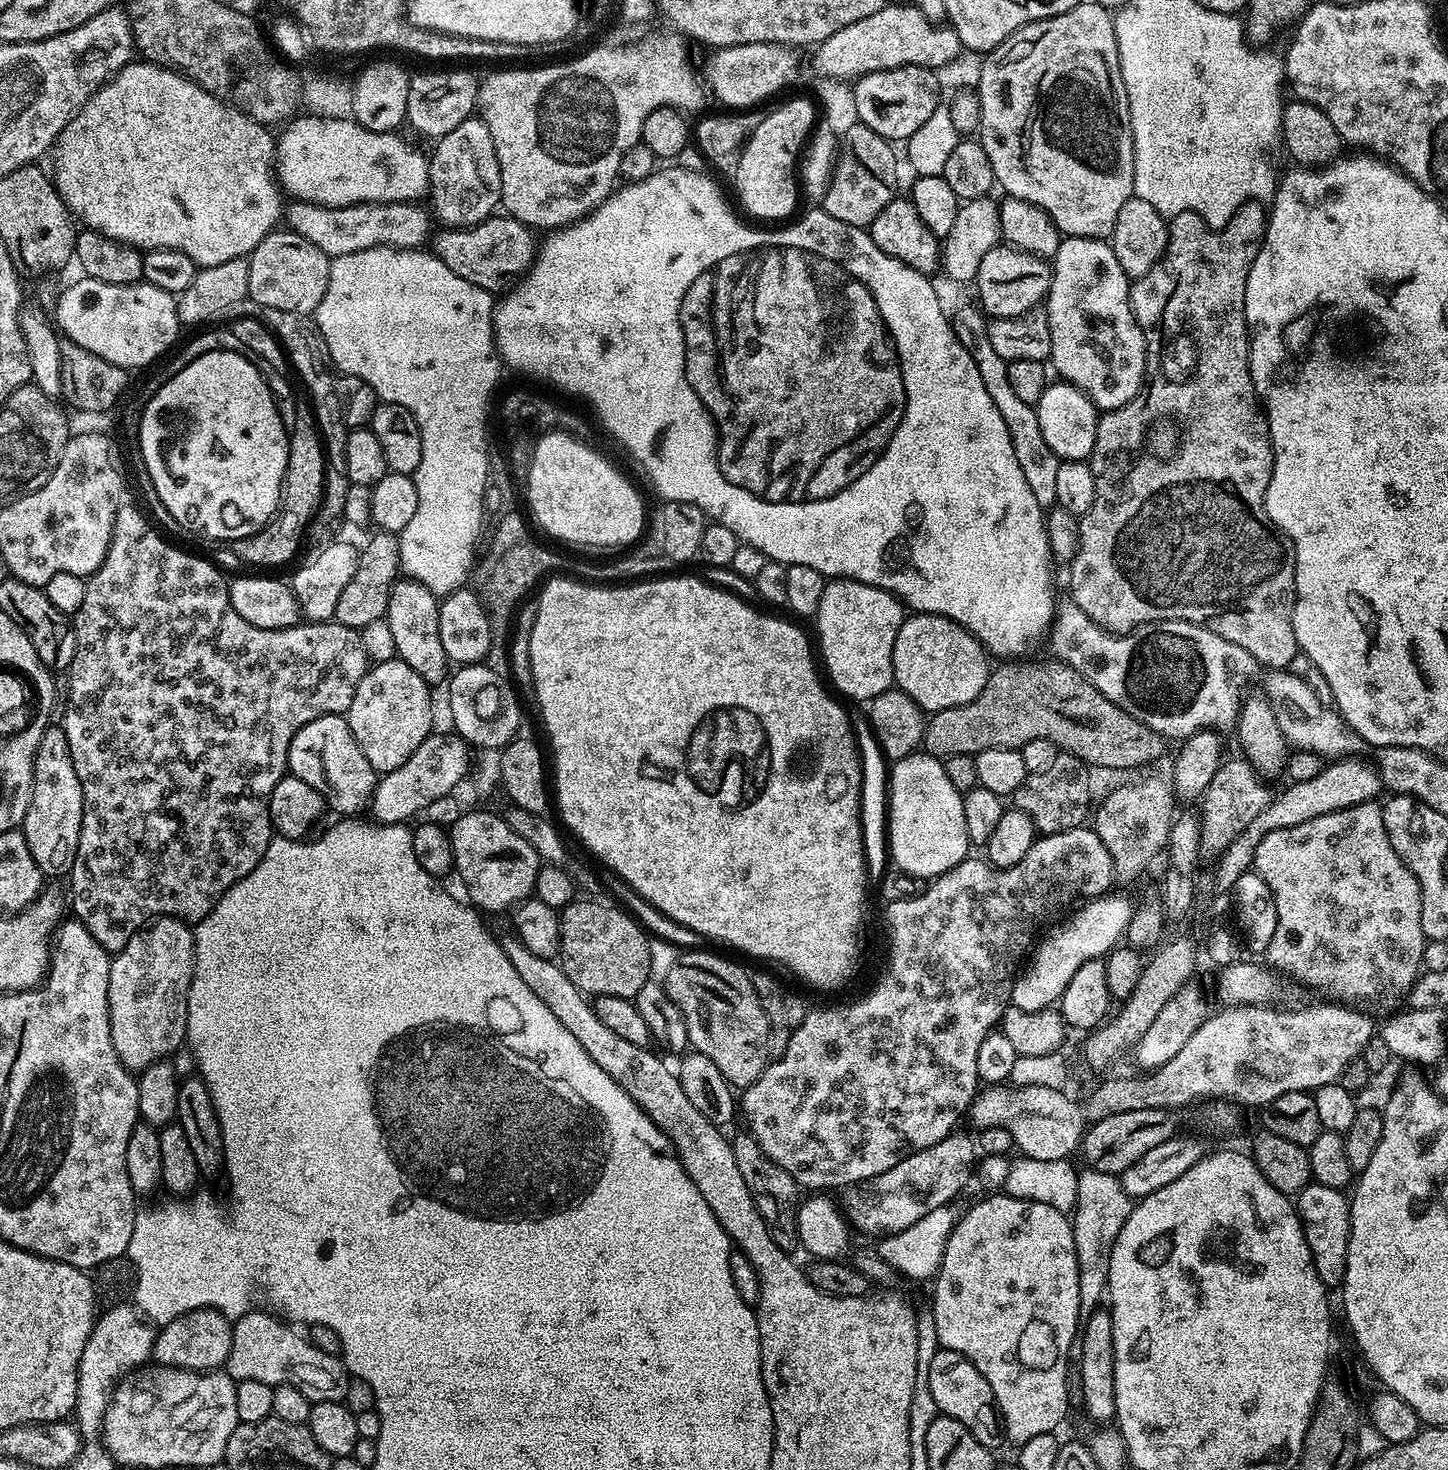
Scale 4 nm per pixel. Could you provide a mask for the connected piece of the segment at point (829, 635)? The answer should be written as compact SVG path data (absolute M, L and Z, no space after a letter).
M832 578L822 590L822 602L814 617L816 632L820 635L818 652L824 655L824 664L828 667L828 676L832 679L831 687L841 692L841 697L849 696L852 700L871 702L875 696L893 687L892 655L894 642L898 638L898 630L906 619L906 608L895 596L886 590L863 584L847 578Z

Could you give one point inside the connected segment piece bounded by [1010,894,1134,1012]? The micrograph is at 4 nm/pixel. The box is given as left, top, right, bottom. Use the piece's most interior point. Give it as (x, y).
(1092, 931)

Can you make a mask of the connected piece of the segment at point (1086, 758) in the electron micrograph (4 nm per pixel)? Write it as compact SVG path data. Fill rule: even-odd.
M1004 662L1000 669L989 671L986 686L982 686L982 694L974 698L974 702L966 702L963 706L954 706L946 710L938 710L927 717L924 726L923 751L929 756L947 758L954 754L975 756L982 750L991 748L1019 748L1026 742L1045 740L1054 742L1061 752L1069 752L1077 756L1083 764L1096 768L1140 768L1143 764L1152 764L1160 760L1167 750L1169 741L1161 732L1138 722L1122 706L1110 702L1106 694L1102 694L1082 674L1075 672L1069 664L1055 662L1049 668L1038 668L1024 662Z

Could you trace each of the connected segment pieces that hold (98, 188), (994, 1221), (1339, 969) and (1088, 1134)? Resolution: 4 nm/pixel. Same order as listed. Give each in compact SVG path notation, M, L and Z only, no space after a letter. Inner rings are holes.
M131 62L125 65L119 73L89 98L78 110L72 121L65 126L55 140L56 172L54 183L56 191L64 200L69 213L77 221L84 220L85 229L101 232L111 240L119 240L122 244L130 244L134 248L147 250L149 248L169 248L182 250L182 254L190 254L197 266L201 269L218 266L219 263L230 259L247 257L266 238L269 232L281 223L282 208L280 212L280 196L282 188L274 175L276 162L276 140L271 136L269 129L252 119L246 112L226 106L218 97L212 96L196 83L185 76L181 76L170 69L160 68L158 65L147 62Z
M988 1194L980 1200L968 1213L961 1215L953 1227L949 1240L946 1242L945 1254L942 1258L940 1271L934 1277L936 1289L932 1292L930 1313L937 1326L939 1347L949 1348L962 1354L990 1382L990 1390L994 1390L996 1405L1000 1407L1000 1415L1004 1421L1004 1435L1007 1443L1019 1446L1030 1442L1030 1438L1038 1438L1038 1434L1056 1432L1068 1412L1068 1355L1073 1355L1074 1345L1078 1340L1079 1320L1079 1270L1078 1254L1075 1253L1074 1230L1072 1221L1063 1211L1040 1201L1023 1200L1007 1194Z
M1369 802L1346 810L1338 810L1334 814L1322 814L1322 818L1310 818L1310 822L1302 822L1302 826L1286 826L1284 830L1274 830L1272 834L1266 834L1256 847L1254 868L1255 871L1264 872L1263 887L1272 891L1276 903L1276 929L1274 938L1270 938L1270 946L1266 953L1267 963L1271 967L1286 974L1290 972L1304 983L1314 988L1322 988L1334 995L1331 997L1344 1002L1380 1000L1383 996L1403 997L1407 993L1409 986L1420 975L1422 971L1420 963L1424 960L1426 941L1422 934L1422 898L1418 878L1414 878L1414 874L1404 865L1402 858L1394 854L1394 846L1390 846L1390 838L1384 825L1384 809L1379 803Z
M1166 1108L1130 1110L1128 1113L1112 1114L1085 1131L1082 1141L1084 1164L1096 1171L1123 1174L1127 1168L1134 1166L1142 1154L1162 1146L1171 1136L1177 1135L1176 1120Z

